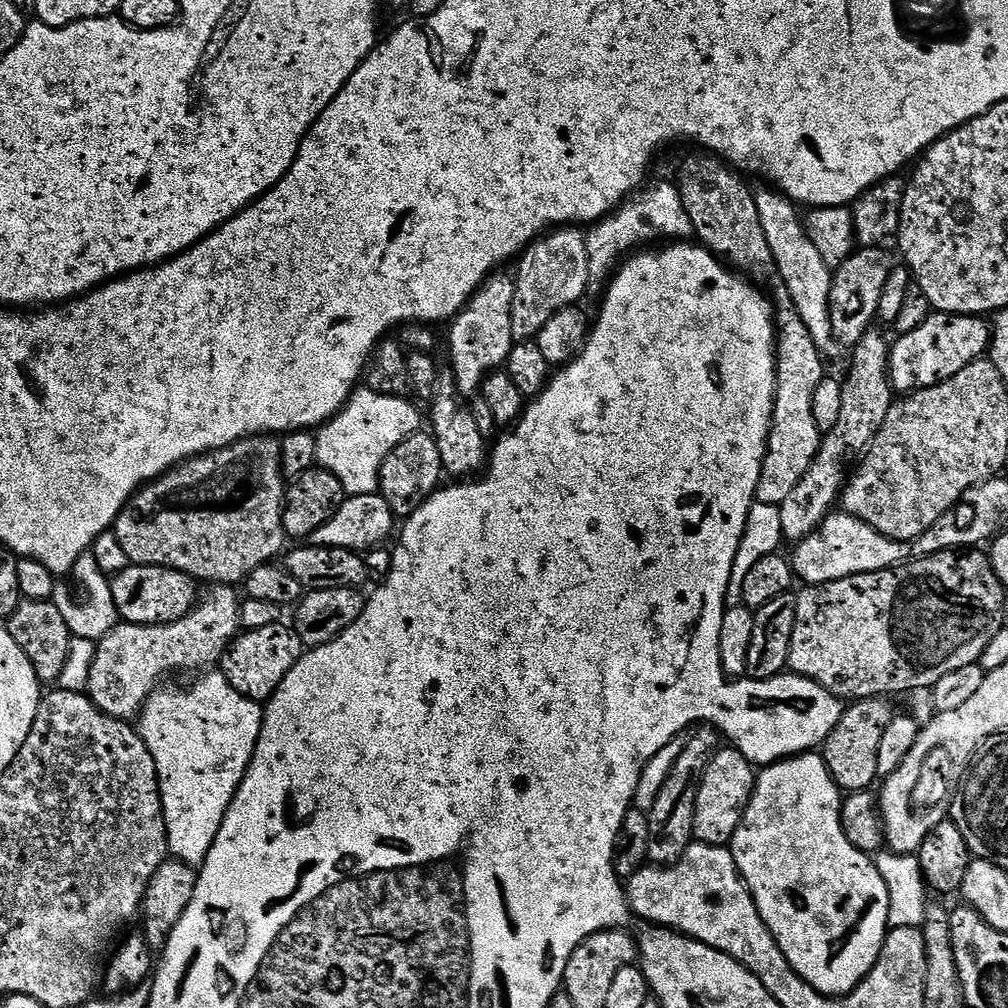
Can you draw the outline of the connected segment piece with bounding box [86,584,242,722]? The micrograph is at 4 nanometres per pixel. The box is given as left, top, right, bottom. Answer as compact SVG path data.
M218 584L207 589L209 592L199 597L196 602L195 608L192 609L191 612L187 612L183 618L183 620L175 620L174 622L170 622L169 624L126 624L123 622L117 623L116 627L110 630L110 634L106 634L103 638L97 643L96 646L96 657L94 658L94 662L92 663L92 669L90 670L90 678L88 679L88 686L86 689L87 695L94 701L96 705L98 705L107 716L112 716L116 720L123 720L125 722L131 721L133 718L139 717L144 703L147 702L149 696L152 695L153 692L157 691L160 679L163 678L164 672L168 672L171 668L188 668L191 664L208 664L204 666L212 666L212 664L221 659L224 653L227 652L229 644L232 643L233 640L236 639L238 635L238 629L241 627L240 625L240 605L242 603L241 597L236 597L237 589L235 587L226 585L226 584Z

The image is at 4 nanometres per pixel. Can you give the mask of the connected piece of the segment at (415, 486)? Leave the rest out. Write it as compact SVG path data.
M428 430L415 432L398 442L398 446L390 450L386 462L382 462L379 495L390 506L393 517L410 517L441 487L440 475L443 472L446 472L446 466L442 462L435 436Z

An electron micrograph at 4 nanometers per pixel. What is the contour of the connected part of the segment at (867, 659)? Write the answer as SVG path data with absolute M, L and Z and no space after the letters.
M949 550L947 552L934 552L929 556L917 555L909 558L902 564L895 564L893 568L867 572L866 574L854 574L850 578L842 578L825 584L813 584L805 587L804 593L796 596L796 621L794 622L794 634L790 642L790 654L788 655L788 668L795 675L805 676L807 680L813 680L831 692L832 695L840 697L844 702L855 702L858 700L871 700L873 698L884 698L887 692L912 692L915 688L931 689L946 674L953 670L962 670L962 666L970 666L981 659L984 651L988 650L996 640L1000 627L1004 624L1004 592L1006 586L998 578L994 570L989 553L984 550Z

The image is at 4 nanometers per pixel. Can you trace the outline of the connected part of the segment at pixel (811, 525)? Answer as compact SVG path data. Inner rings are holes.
M870 330L851 349L852 369L849 370L848 377L843 377L841 387L842 414L838 414L838 420L834 422L834 426L823 433L820 448L815 452L812 465L808 467L808 471L801 478L800 485L790 494L790 498L786 498L784 503L779 505L781 530L785 541L799 542L803 540L805 536L809 536L816 531L822 521L828 517L831 509L828 507L835 500L837 503L846 483L844 471L848 468L848 460L853 459L852 461L855 461L867 449L876 436L876 432L879 430L889 409L893 406L894 389L890 375L890 340L887 340L882 333L876 331Z

